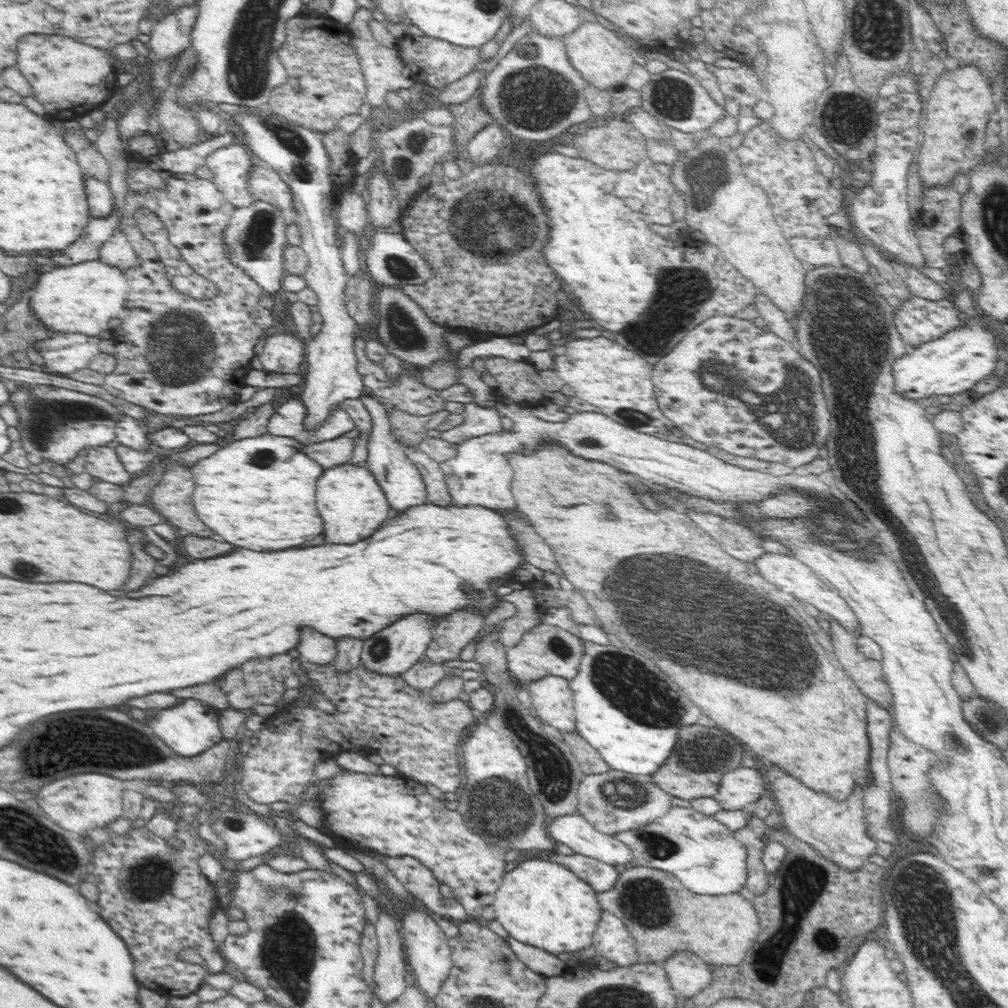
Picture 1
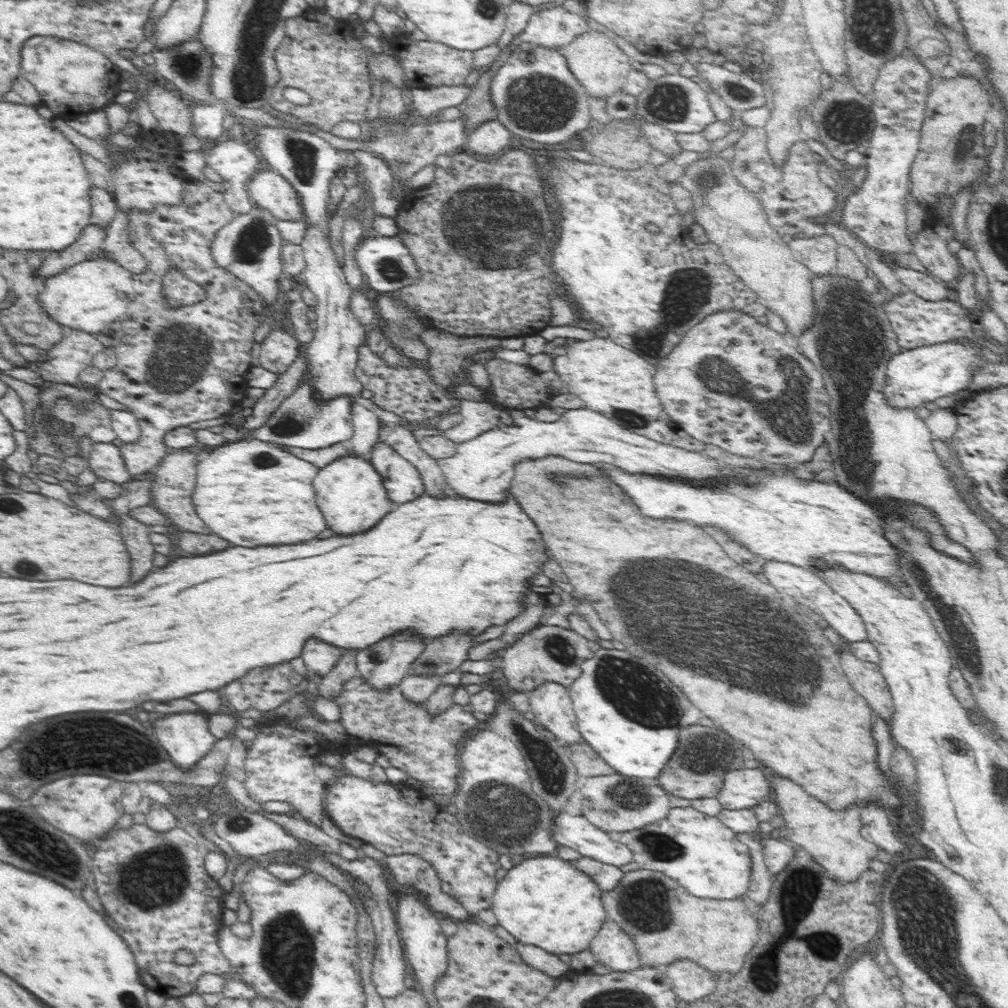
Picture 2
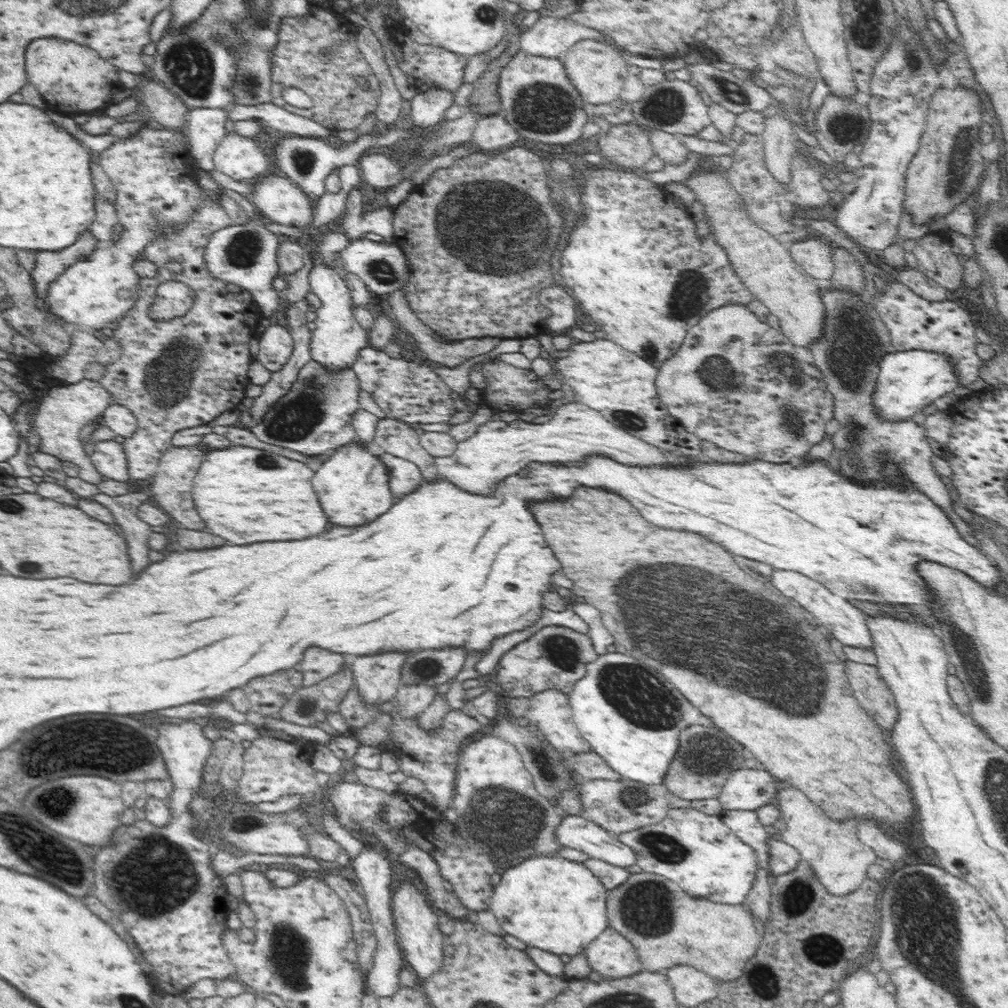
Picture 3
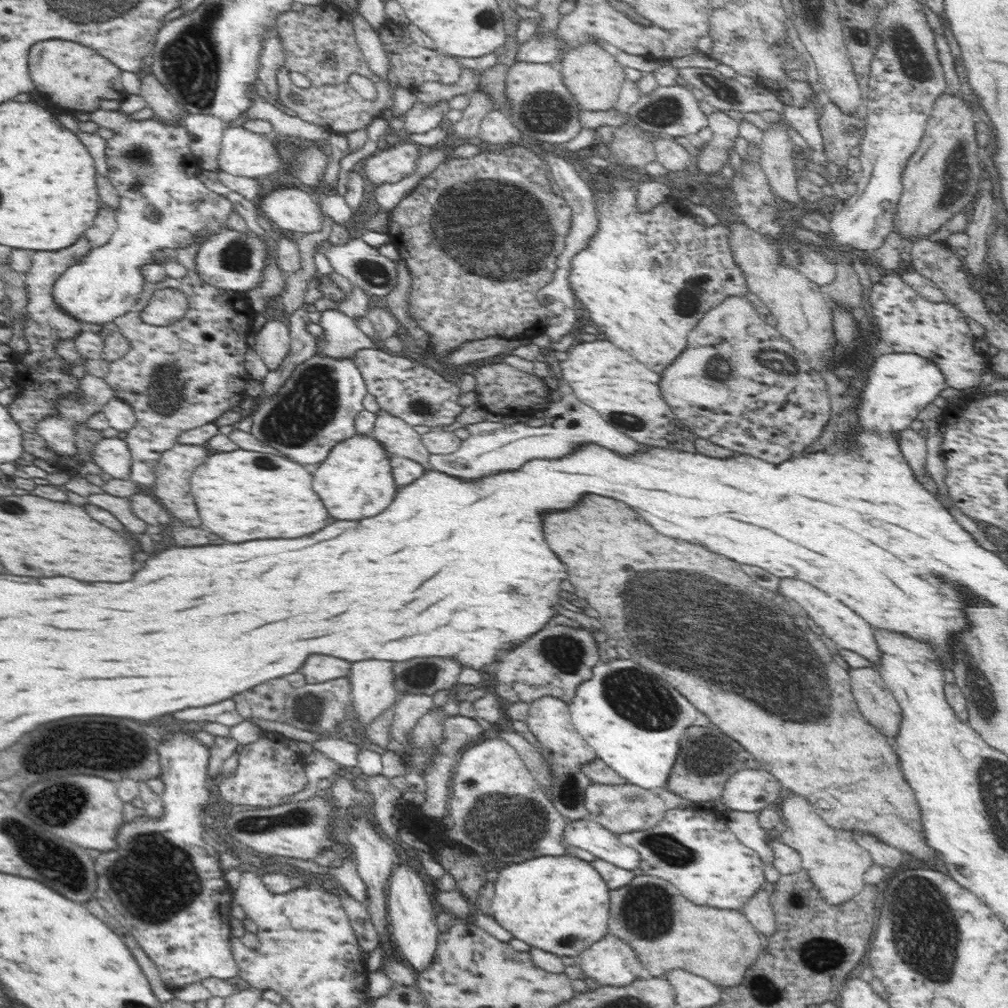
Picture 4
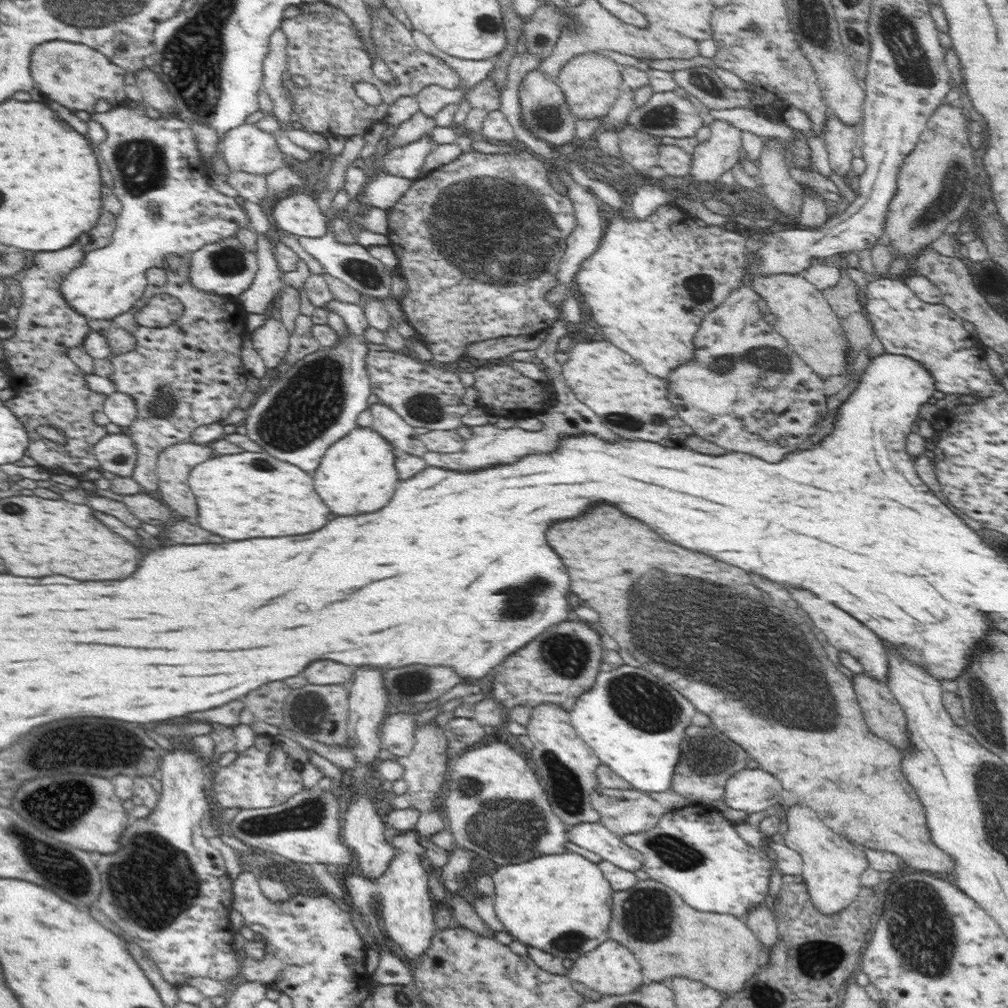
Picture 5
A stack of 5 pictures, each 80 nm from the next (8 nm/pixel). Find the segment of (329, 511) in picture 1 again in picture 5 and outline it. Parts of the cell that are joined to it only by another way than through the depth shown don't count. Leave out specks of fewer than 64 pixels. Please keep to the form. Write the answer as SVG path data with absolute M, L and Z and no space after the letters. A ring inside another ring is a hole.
M356 427L326 450L314 472L316 492L336 516L376 512L390 502L400 482L395 467L396 454L393 446L373 427Z

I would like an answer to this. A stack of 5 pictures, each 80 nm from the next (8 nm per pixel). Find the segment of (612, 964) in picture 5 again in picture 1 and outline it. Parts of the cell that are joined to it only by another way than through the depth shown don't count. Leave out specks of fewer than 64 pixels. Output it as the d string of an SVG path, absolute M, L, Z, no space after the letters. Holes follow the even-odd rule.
M603 909L595 932L594 948L597 954L615 962L618 966L640 963L634 939L622 919Z

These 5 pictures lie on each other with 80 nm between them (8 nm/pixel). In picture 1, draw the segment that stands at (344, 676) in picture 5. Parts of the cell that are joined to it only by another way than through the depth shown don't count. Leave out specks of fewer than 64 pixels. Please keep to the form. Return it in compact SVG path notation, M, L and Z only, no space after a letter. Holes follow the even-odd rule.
M302 628L300 642L298 642L298 652L308 660L318 665L328 665L335 660L336 642L330 636L320 634L314 628Z

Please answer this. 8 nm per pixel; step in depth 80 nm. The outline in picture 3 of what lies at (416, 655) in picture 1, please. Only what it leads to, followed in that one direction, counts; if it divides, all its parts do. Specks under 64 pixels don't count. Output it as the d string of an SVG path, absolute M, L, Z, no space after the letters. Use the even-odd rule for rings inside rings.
M384 652L384 654L376 654L376 656L356 656L356 658L348 658L354 660L350 664L352 669L352 676L358 693L362 695L362 703L373 707L374 705L382 704L394 699L397 690L401 686L400 680L402 678L402 666L408 658L406 653L400 652Z

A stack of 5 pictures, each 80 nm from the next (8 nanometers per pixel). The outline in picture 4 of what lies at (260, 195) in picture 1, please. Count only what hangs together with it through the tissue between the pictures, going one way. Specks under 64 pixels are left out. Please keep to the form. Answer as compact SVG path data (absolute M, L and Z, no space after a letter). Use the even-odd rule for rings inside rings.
M297 187L274 188L260 200L258 208L275 227L284 230L310 234L322 228L322 213L316 198Z

